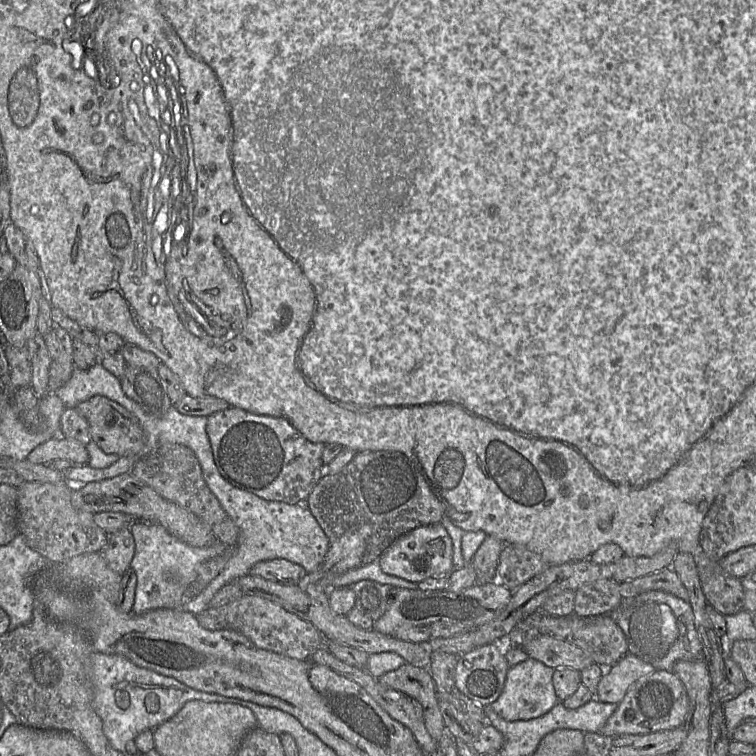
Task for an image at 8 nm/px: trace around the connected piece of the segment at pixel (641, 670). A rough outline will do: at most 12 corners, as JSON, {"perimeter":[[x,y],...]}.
{"perimeter":[[626,653],[605,669],[593,698],[618,704],[655,670]]}

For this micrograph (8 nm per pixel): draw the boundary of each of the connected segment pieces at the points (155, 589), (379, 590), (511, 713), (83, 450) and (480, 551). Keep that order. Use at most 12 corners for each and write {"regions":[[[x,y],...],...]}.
{"regions":[[[133,521],[131,613],[181,609],[198,566],[230,548],[191,546]],[[371,580],[351,585],[354,608],[378,620],[392,587]],[[511,666],[489,707],[508,721],[546,714],[560,702],[552,667]],[[58,436],[37,446],[34,464],[68,460],[87,465],[86,445]],[[487,535],[469,562],[477,584],[496,576],[505,544]]]}

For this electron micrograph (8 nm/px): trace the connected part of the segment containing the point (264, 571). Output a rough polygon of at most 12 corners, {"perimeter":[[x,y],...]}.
{"perimeter":[[283,559],[258,562],[251,576],[298,584],[302,567]]}

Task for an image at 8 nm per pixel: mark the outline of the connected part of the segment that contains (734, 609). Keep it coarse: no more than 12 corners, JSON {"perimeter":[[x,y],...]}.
{"perimeter":[[700,551],[698,575],[707,603],[723,615],[744,609],[741,578]]}

